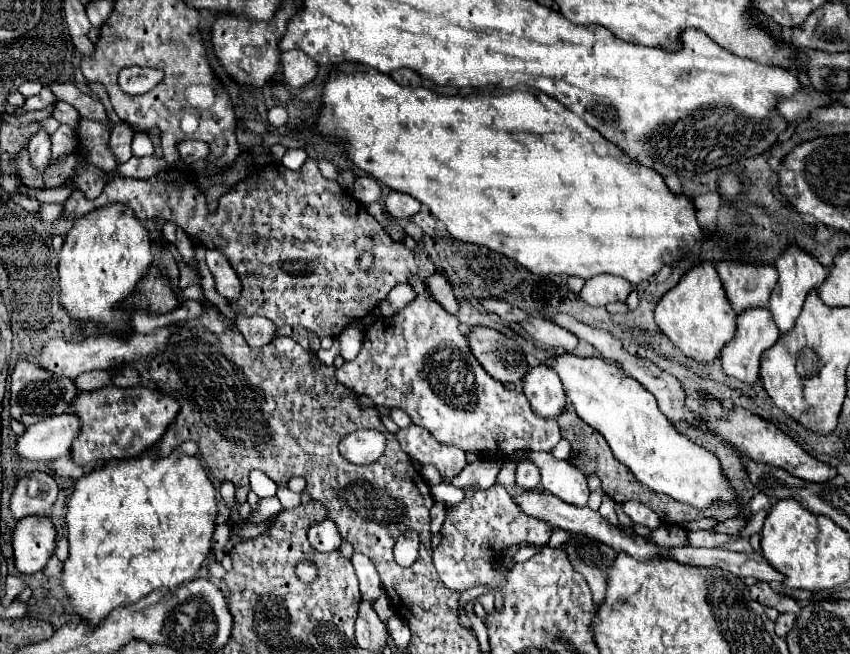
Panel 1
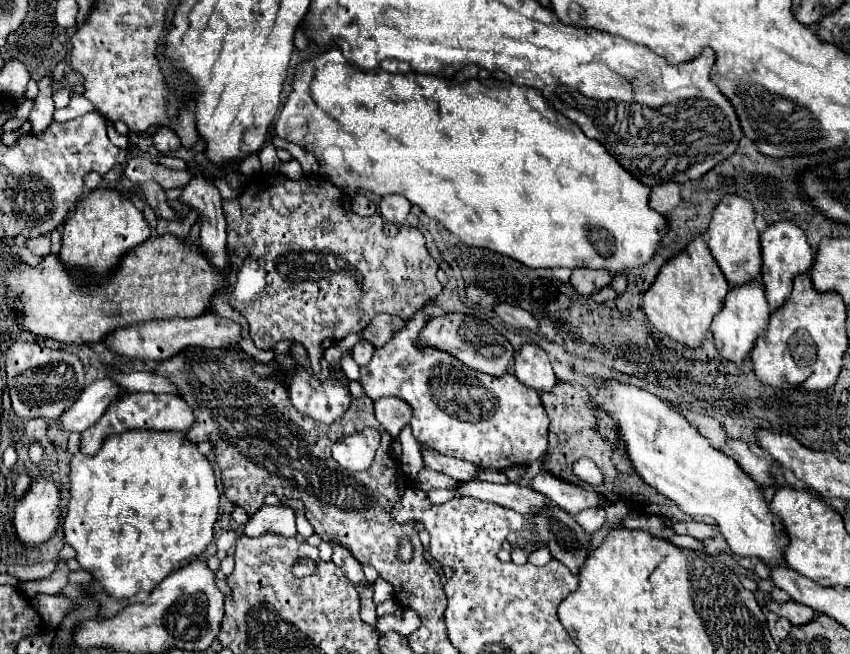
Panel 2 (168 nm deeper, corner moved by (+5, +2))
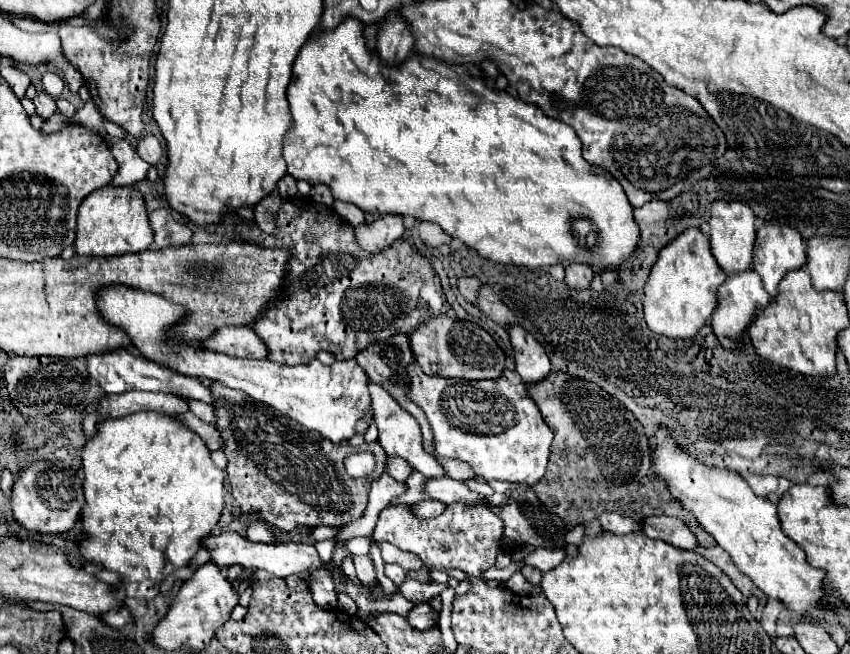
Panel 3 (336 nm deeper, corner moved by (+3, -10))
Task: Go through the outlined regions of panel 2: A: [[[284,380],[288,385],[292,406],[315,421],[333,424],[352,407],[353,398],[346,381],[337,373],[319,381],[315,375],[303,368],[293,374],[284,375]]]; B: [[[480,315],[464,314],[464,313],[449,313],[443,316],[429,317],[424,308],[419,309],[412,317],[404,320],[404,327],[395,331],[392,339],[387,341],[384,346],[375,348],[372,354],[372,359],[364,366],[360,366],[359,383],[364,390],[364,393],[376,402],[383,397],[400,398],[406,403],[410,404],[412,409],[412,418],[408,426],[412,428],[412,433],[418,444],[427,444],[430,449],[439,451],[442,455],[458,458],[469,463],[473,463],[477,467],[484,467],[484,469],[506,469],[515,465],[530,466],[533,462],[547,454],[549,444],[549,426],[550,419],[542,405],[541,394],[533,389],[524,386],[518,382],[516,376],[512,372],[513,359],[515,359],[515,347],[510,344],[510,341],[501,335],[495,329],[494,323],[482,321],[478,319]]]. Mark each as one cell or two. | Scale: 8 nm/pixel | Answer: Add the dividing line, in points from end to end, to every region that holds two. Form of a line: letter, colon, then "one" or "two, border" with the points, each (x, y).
A: one
B: two, border (431, 318), (417, 337), (423, 346), (451, 353), (472, 368), (494, 376), (510, 370)

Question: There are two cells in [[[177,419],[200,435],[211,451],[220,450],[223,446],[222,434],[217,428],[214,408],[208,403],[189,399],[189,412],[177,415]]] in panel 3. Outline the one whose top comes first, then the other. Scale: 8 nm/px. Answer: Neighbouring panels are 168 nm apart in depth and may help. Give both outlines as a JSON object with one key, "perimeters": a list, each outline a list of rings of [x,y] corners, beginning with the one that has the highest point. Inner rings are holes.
{"perimeters":[[[[189,399],[189,412],[197,415],[202,421],[208,423],[208,425],[217,426],[217,418],[215,418],[214,408],[208,403],[198,401],[195,399]]],[[[192,412],[177,415],[177,419],[187,425],[190,430],[200,435],[211,451],[220,450],[223,446],[222,434],[217,426],[208,425],[208,423],[202,421],[202,419]]]]}

